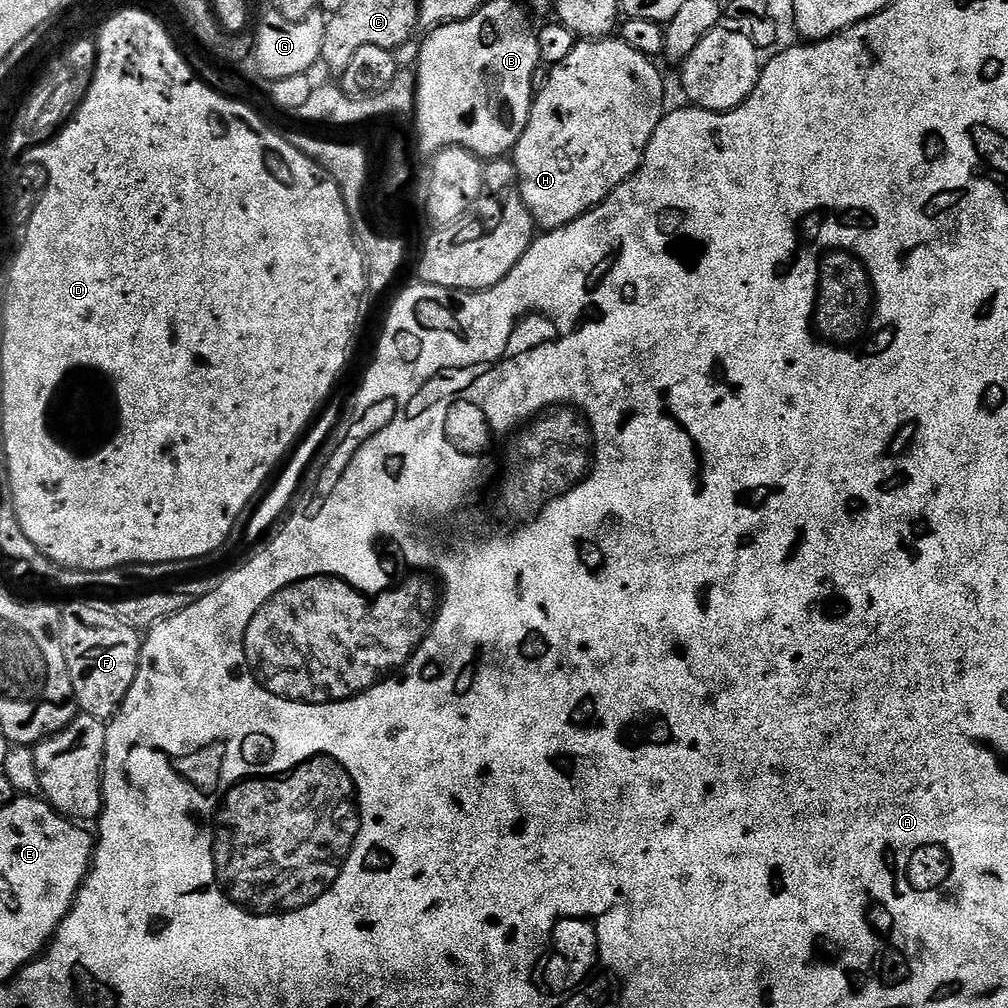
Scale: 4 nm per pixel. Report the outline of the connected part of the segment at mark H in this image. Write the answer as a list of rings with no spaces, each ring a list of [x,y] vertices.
[[[605,38],[603,40],[581,39],[562,58],[560,64],[551,69],[548,81],[544,85],[539,85],[532,101],[532,109],[526,122],[526,130],[518,138],[514,151],[511,153],[510,160],[515,165],[516,179],[519,181],[521,196],[524,204],[530,210],[532,221],[536,223],[537,229],[551,230],[561,228],[570,222],[574,222],[579,216],[584,216],[591,208],[596,208],[609,196],[614,189],[622,182],[626,182],[632,173],[638,170],[638,166],[644,160],[644,151],[654,134],[654,130],[660,124],[660,120],[666,114],[664,108],[664,80],[660,77],[660,72],[656,69],[657,61],[651,56],[638,54],[634,46],[626,46],[626,42],[619,38]]]

